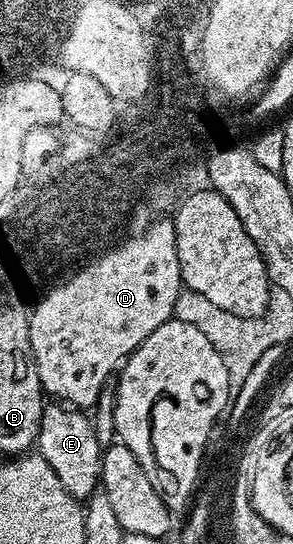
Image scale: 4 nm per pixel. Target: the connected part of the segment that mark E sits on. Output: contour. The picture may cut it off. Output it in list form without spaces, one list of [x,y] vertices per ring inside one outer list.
[[[48,405],[45,406],[42,413],[42,425],[38,429],[35,450],[54,469],[62,485],[75,499],[86,501],[101,486],[100,466],[104,460],[102,444],[96,436],[96,424],[91,418],[88,419],[83,410],[77,409],[71,405]]]

